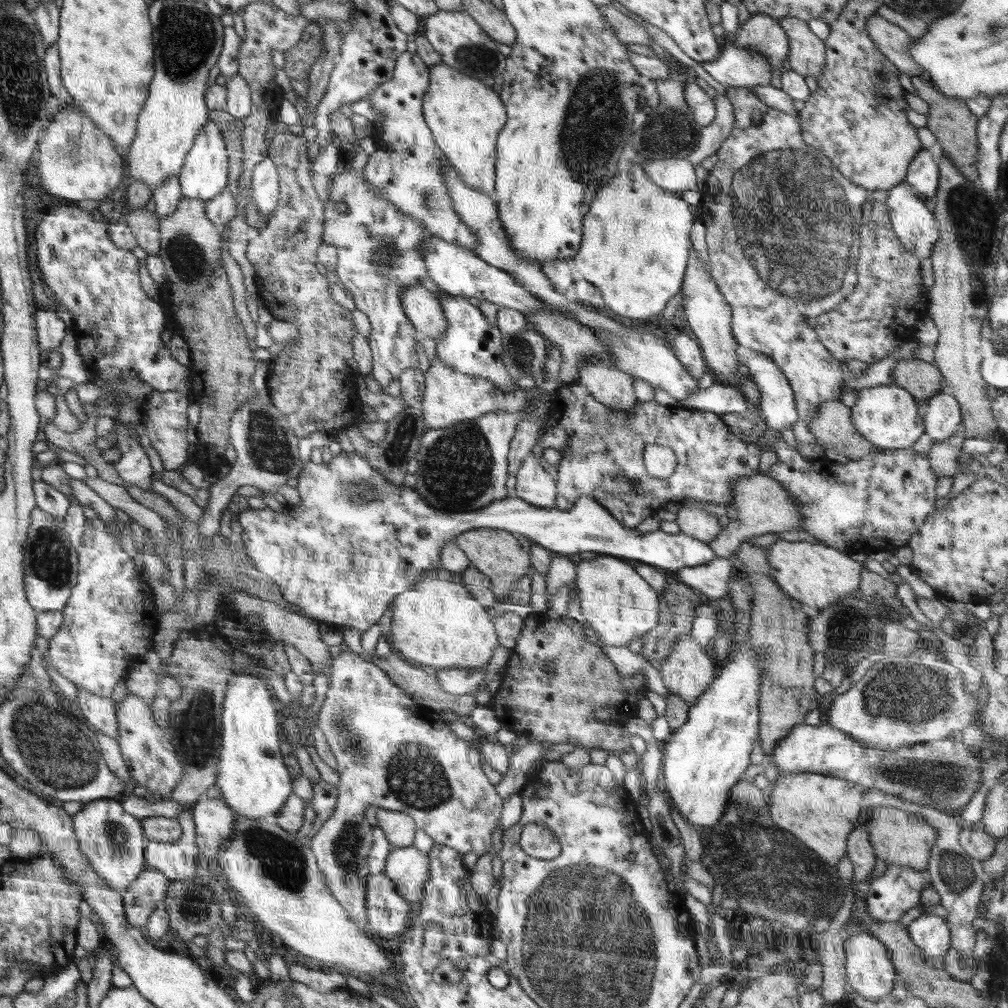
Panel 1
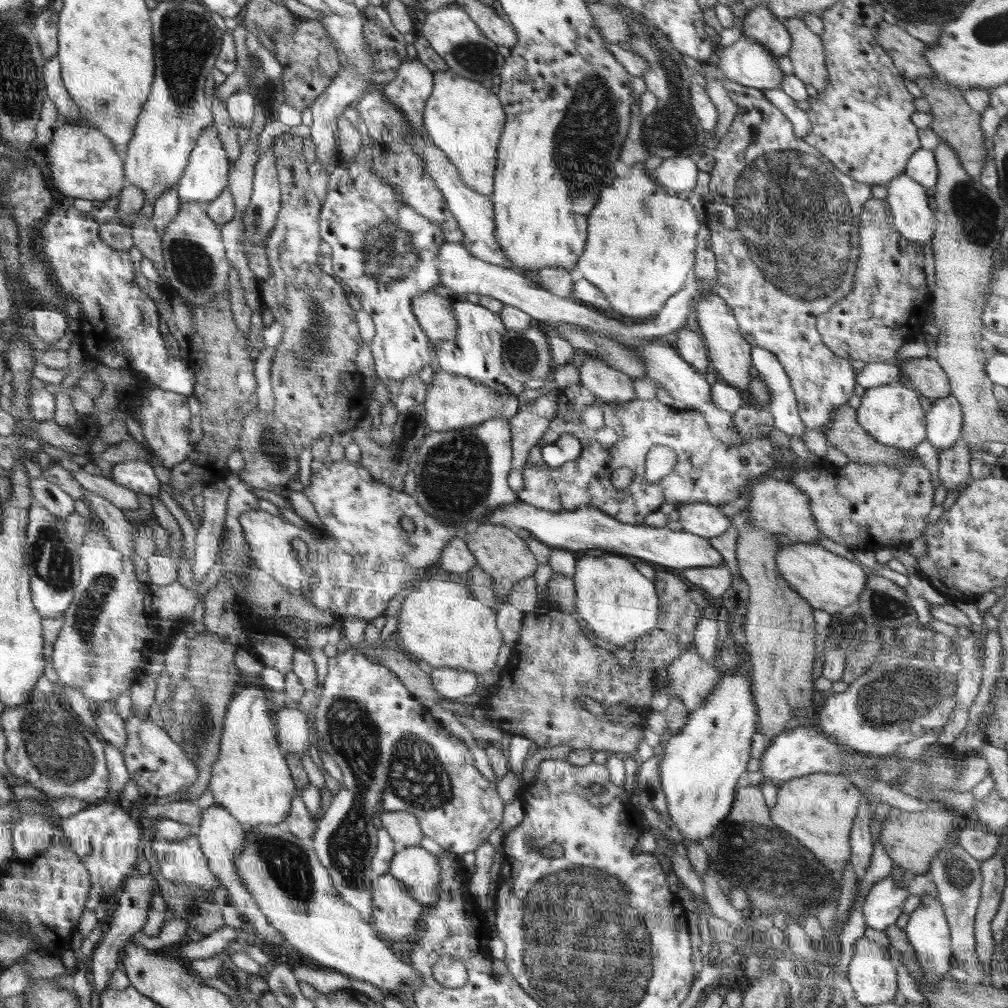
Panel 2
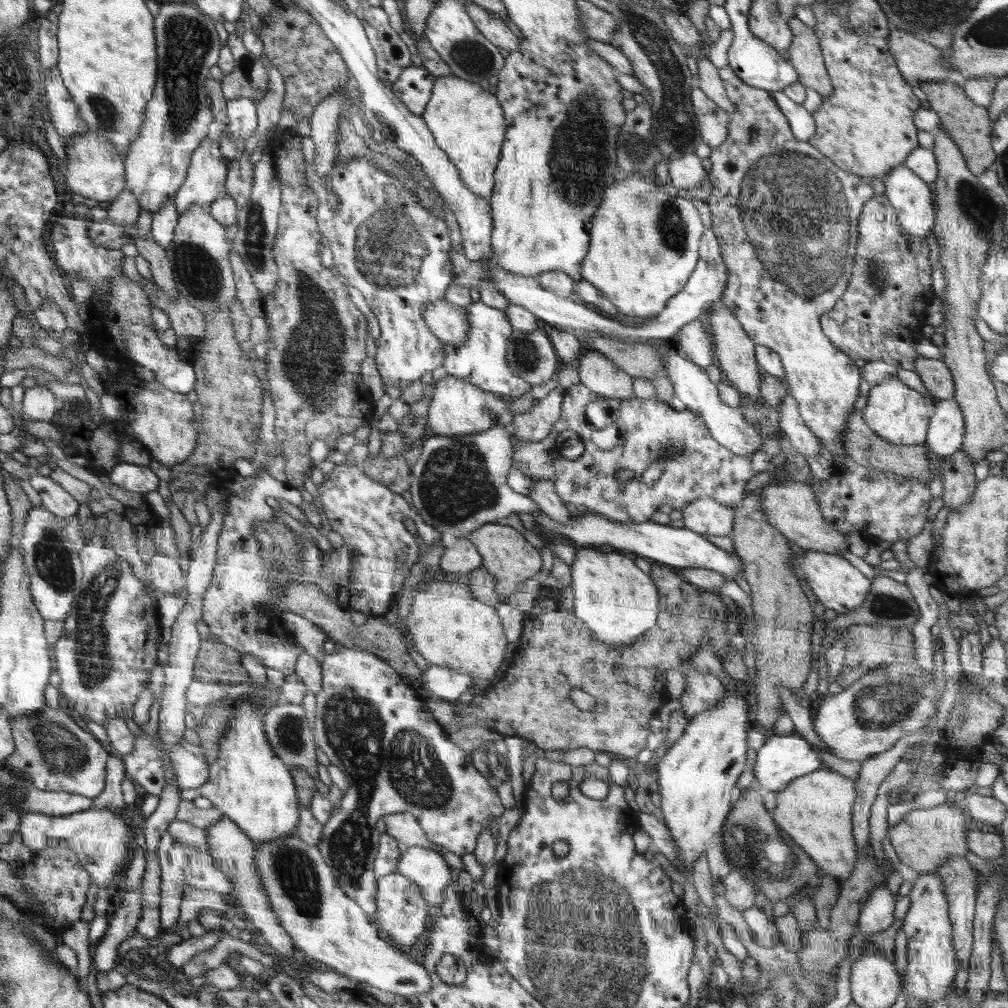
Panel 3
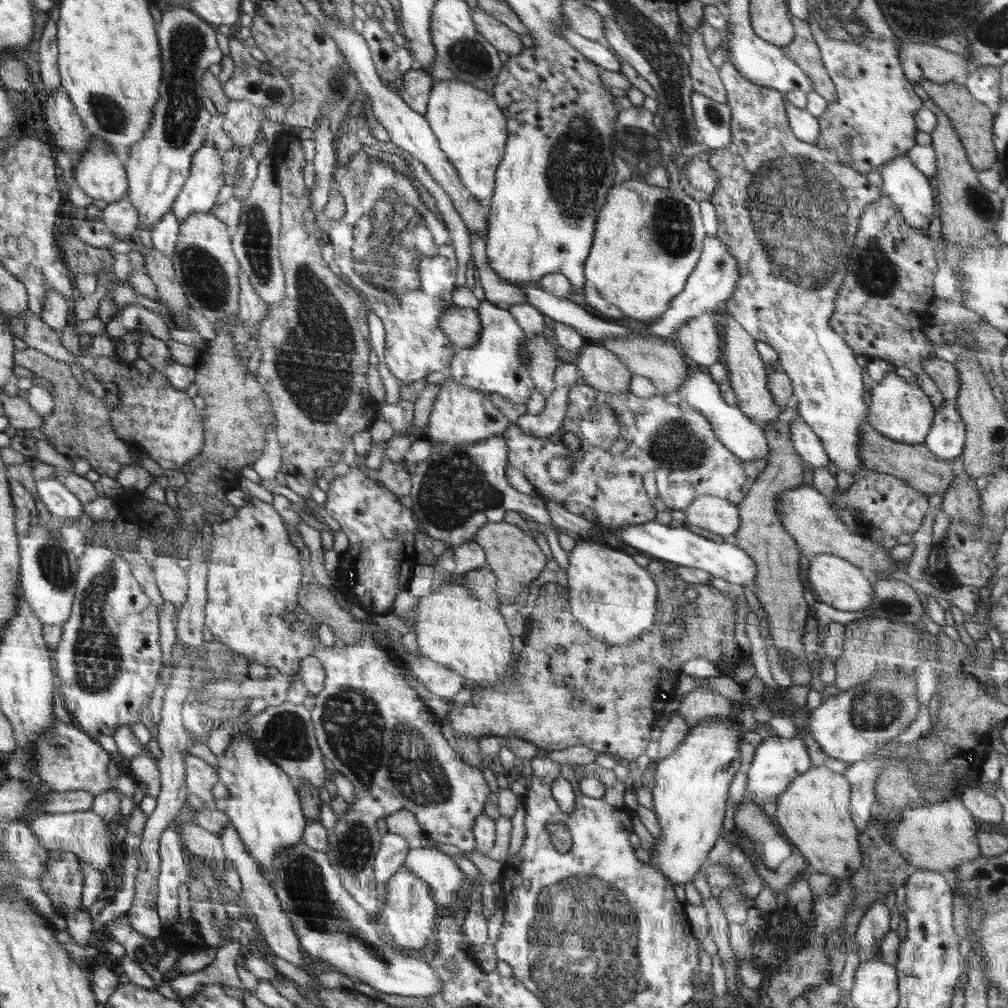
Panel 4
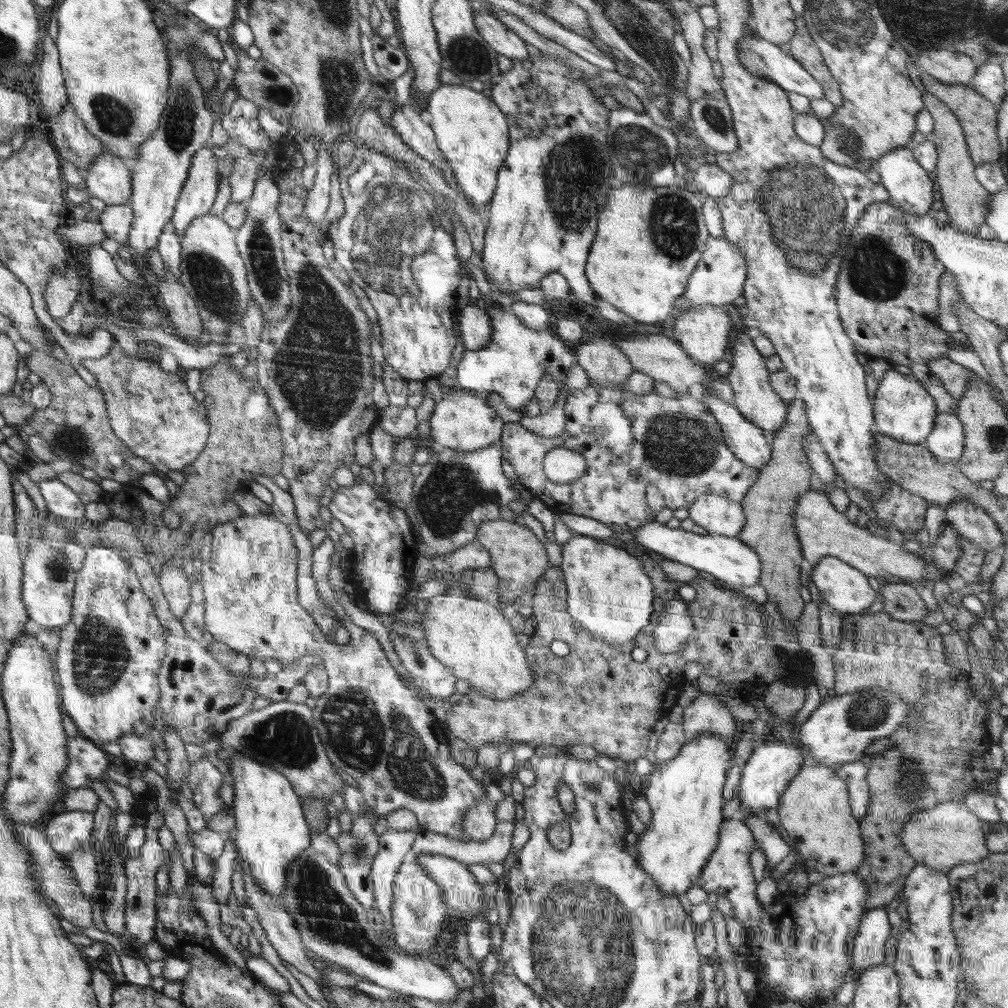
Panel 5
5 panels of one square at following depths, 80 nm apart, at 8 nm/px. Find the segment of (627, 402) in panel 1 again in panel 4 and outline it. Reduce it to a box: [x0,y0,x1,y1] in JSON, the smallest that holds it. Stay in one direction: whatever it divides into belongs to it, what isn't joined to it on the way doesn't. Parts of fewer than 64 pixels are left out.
[575,341,633,396]

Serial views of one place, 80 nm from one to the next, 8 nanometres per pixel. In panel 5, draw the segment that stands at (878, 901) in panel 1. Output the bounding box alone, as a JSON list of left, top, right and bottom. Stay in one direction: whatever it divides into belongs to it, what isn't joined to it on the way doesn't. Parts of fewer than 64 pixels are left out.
[853,907,892,984]

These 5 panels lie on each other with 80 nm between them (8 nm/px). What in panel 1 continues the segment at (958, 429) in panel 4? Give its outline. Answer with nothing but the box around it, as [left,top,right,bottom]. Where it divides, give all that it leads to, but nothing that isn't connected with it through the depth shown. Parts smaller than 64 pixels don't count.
[925,389,962,441]

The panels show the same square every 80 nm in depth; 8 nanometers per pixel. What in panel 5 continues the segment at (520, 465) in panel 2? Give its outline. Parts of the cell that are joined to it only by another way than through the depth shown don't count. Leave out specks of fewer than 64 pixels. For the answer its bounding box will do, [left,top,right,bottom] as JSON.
[521,391,567,437]

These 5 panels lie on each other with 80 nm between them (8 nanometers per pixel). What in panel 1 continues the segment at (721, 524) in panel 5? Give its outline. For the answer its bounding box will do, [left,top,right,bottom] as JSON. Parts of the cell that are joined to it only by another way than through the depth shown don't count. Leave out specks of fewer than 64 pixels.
[676,503,722,542]

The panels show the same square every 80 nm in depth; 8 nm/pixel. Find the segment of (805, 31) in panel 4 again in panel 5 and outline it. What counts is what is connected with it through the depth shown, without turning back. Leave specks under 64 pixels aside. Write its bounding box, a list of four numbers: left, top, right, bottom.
[789,16,842,106]

